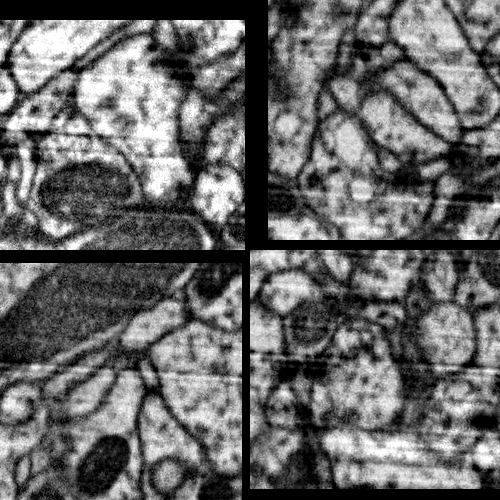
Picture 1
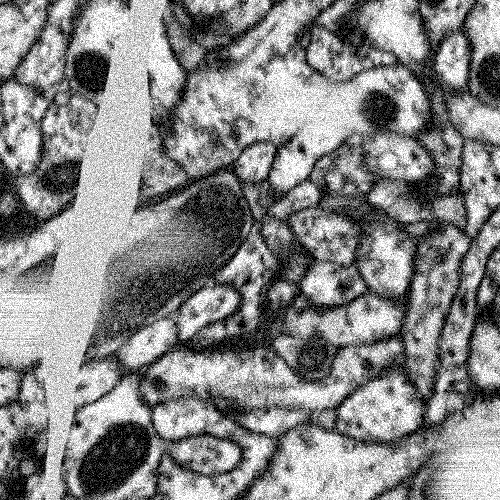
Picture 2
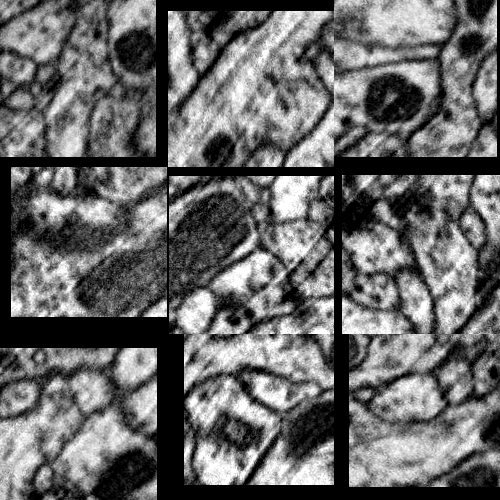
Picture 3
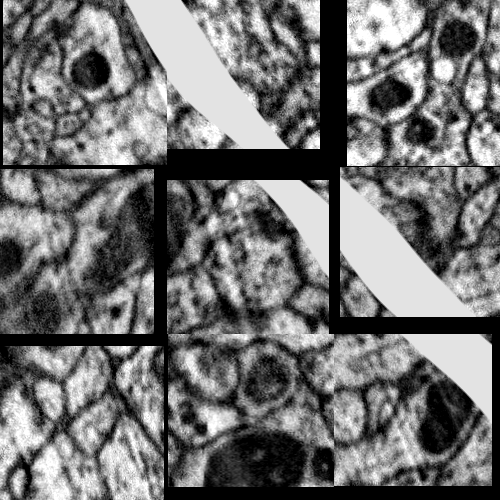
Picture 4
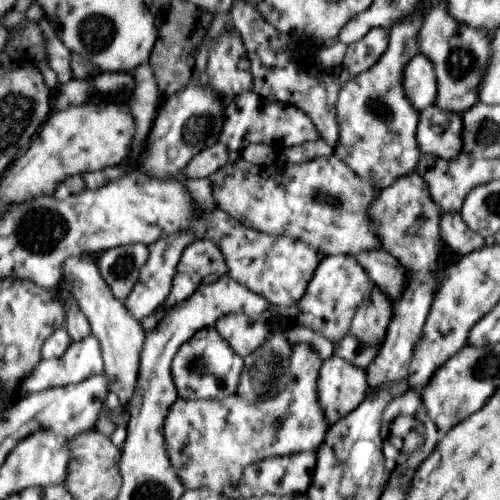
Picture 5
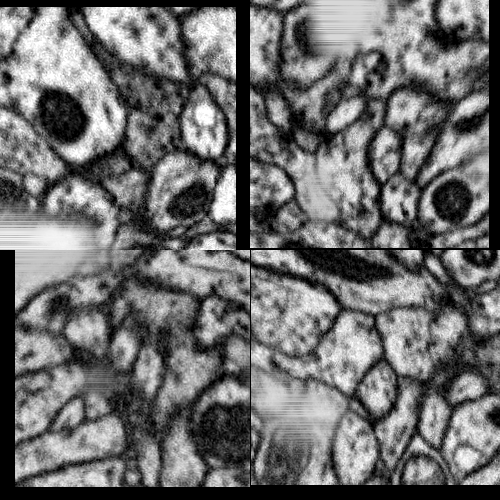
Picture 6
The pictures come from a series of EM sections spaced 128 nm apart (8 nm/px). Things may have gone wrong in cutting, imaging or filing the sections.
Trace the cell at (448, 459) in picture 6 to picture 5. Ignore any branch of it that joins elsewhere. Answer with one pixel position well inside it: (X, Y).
(458, 389)

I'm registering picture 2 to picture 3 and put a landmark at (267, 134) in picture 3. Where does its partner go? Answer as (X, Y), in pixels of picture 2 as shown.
(261, 124)

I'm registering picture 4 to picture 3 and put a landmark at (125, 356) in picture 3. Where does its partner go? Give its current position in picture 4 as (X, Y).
(81, 369)

